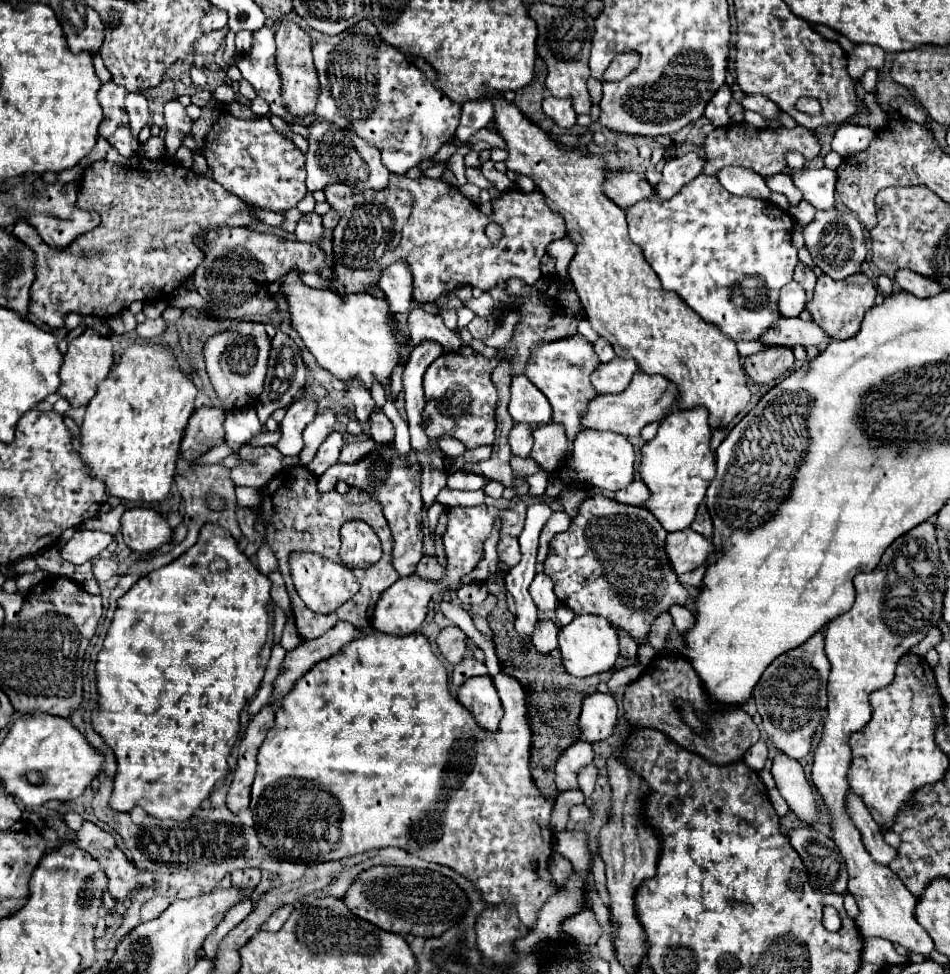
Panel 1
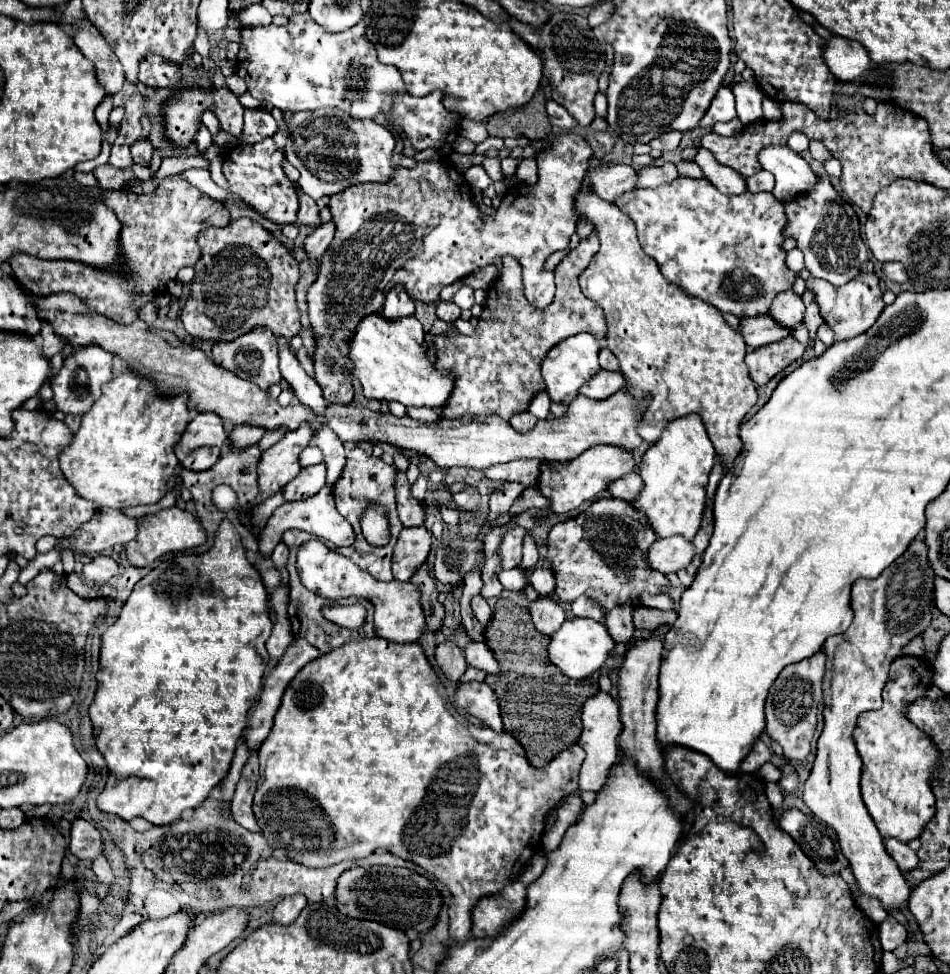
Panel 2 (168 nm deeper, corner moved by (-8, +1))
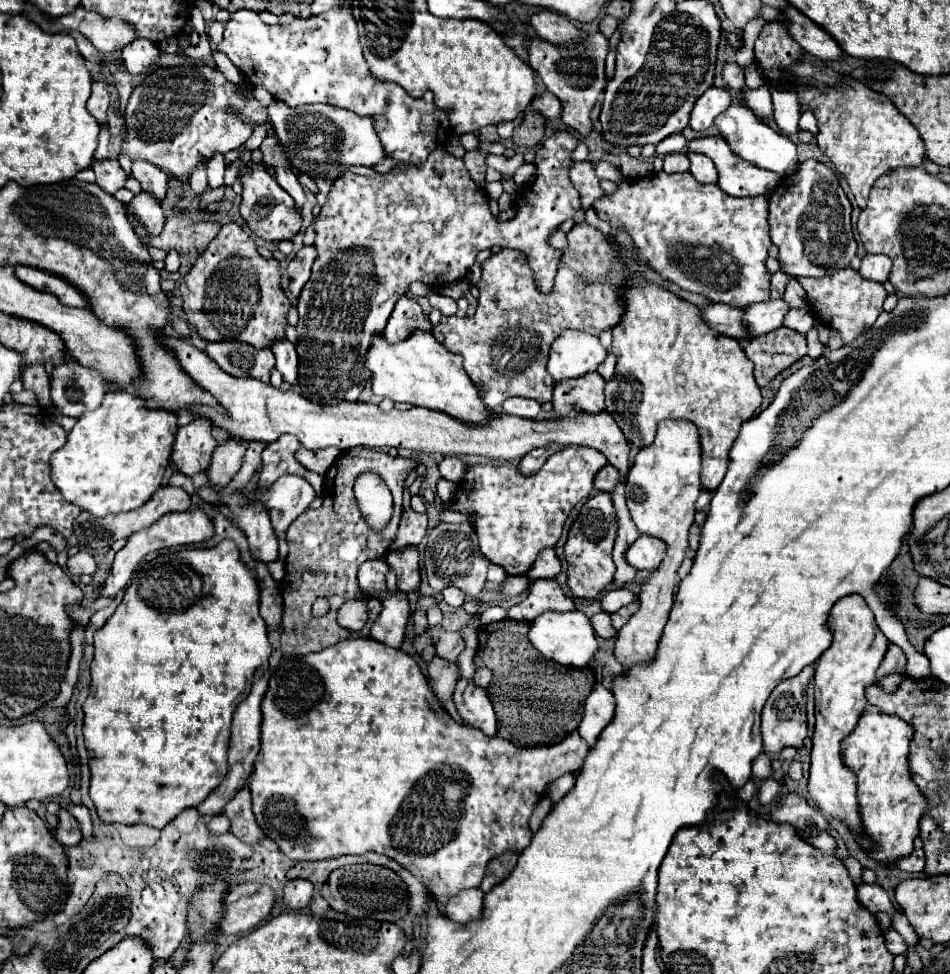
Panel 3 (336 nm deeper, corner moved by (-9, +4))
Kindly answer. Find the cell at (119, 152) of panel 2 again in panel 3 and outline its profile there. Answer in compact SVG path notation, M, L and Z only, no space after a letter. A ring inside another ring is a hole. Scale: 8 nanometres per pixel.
M118 161L94 163L94 173L96 173L96 185L110 195L114 195L126 183L126 173L120 169Z

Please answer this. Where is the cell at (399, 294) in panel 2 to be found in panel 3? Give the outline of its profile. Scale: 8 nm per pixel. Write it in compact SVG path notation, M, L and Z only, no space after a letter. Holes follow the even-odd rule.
M400 297L390 319L388 319L388 325L384 329L384 337L386 341L392 341L392 343L398 343L398 341L404 341L408 337L408 333L412 333L414 329L422 329L422 331L432 331L432 323L430 319L422 313L420 305L410 299L410 297Z

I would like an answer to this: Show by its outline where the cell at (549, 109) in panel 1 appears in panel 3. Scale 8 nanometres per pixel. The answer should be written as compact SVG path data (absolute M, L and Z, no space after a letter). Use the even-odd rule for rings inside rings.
M544 91L540 95L540 113L546 117L546 119L556 119L562 111L562 105L558 101L558 97L554 97L550 91Z

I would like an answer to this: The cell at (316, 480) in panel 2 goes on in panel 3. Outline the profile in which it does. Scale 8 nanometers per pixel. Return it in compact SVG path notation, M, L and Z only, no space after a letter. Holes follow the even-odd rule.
M284 475L274 485L270 485L270 489L256 491L254 499L266 505L276 535L282 535L288 531L288 525L304 509L310 507L314 497L316 497L316 491L304 477Z

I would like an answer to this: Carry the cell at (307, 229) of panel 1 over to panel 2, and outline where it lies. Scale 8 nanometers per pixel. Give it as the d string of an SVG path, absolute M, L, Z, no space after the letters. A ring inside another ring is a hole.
M303 192L299 194L299 200L301 200L301 206L299 206L299 224L315 228L321 222L317 202L311 196L305 196Z

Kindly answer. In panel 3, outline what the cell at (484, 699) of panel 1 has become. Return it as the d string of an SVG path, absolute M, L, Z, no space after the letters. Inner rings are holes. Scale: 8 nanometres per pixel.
M480 613L474 615L472 621L462 625L458 633L462 633L466 641L466 649L458 657L458 681L454 689L454 705L458 709L458 715L464 719L466 725L480 729L484 735L494 737L496 735L496 715L492 709L492 703L488 699L488 693L474 685L472 677L476 671L474 655L478 649L478 627L480 627Z

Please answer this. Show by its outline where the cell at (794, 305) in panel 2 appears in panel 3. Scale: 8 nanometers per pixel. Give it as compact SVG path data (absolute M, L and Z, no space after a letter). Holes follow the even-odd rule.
M768 299L768 301L760 301L756 305L748 305L744 309L744 317L742 317L748 339L778 329L778 325L784 323L784 315L786 315L788 307L790 305L784 299Z

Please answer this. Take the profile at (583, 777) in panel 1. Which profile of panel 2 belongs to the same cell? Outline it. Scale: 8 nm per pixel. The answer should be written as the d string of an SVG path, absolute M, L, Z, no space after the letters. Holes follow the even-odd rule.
M597 692L595 696L589 696L585 700L581 720L583 720L583 732L579 738L579 746L587 752L587 758L579 772L579 788L581 790L601 790L609 778L613 764L617 762L617 752L619 752L617 736L621 732L619 706L607 692Z

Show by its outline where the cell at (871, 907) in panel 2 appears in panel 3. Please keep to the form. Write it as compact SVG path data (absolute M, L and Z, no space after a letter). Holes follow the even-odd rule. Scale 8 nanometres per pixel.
M844 857L842 859L842 863L846 865L846 869L848 869L848 873L850 873L850 877L852 877L852 881L854 883L862 883L862 865L854 859L854 857Z

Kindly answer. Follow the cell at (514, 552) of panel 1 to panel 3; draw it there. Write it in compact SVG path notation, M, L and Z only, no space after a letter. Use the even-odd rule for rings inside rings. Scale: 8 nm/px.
M570 445L548 457L534 475L522 475L518 463L468 463L454 497L442 503L442 507L474 517L480 551L488 561L500 565L506 575L526 575L538 551L558 543L570 509L592 491L592 481L606 463L600 451L578 445Z

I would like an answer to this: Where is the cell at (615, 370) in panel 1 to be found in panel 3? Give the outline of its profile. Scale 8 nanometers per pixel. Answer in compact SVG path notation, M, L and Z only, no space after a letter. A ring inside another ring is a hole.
M588 373L586 377L570 381L558 381L551 400L558 419L574 417L580 411L600 413L604 409L604 385L606 381L598 373Z

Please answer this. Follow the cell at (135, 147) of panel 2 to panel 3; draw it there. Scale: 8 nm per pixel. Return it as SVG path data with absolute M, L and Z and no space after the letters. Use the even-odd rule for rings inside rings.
M134 161L132 163L132 177L136 181L140 181L142 191L156 197L158 203L164 201L166 189L168 189L168 175L164 171L150 165L148 161Z

